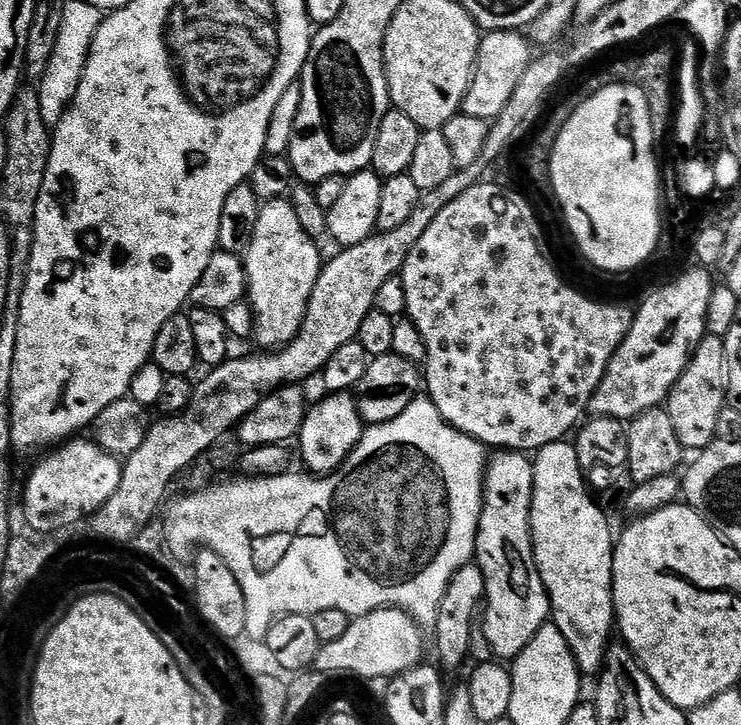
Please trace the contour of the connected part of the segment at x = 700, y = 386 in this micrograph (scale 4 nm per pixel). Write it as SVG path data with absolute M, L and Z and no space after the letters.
M707 333L700 340L688 368L681 374L679 382L672 388L672 395L666 401L666 411L670 414L674 430L685 449L703 450L717 439L716 427L720 424L720 412L725 407L724 354L723 337Z

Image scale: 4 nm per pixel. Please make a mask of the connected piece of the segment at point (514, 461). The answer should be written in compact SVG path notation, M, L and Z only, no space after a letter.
M509 451L507 454L500 454L497 455L500 456L497 458L496 461L489 463L486 468L486 479L484 481L484 508L481 511L481 520L480 520L480 525L477 528L477 538L476 538L476 554L474 557L474 563L477 565L477 567L480 568L482 572L482 578L485 580L485 588L484 588L484 595L483 595L483 608L482 608L482 614L484 610L484 640L486 643L489 644L490 647L492 647L492 652L496 656L501 656L496 657L499 658L501 661L504 662L511 662L516 659L517 656L519 656L520 652L522 651L525 646L527 646L530 641L534 638L534 634L538 634L538 630L546 623L549 623L550 620L550 613L552 610L552 603L548 601L548 592L544 589L544 583L542 582L542 578L540 577L540 572L537 570L537 568L534 567L533 562L532 562L532 523L530 523L530 514L532 513L532 465L533 461L529 459L527 455L521 454L519 452L514 452L514 451Z

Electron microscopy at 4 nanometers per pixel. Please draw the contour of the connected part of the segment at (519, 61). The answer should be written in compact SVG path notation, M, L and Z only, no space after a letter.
M514 30L489 31L481 37L476 55L477 72L460 107L463 115L488 122L495 119L506 106L518 84L519 76L532 60L530 48L520 35Z

